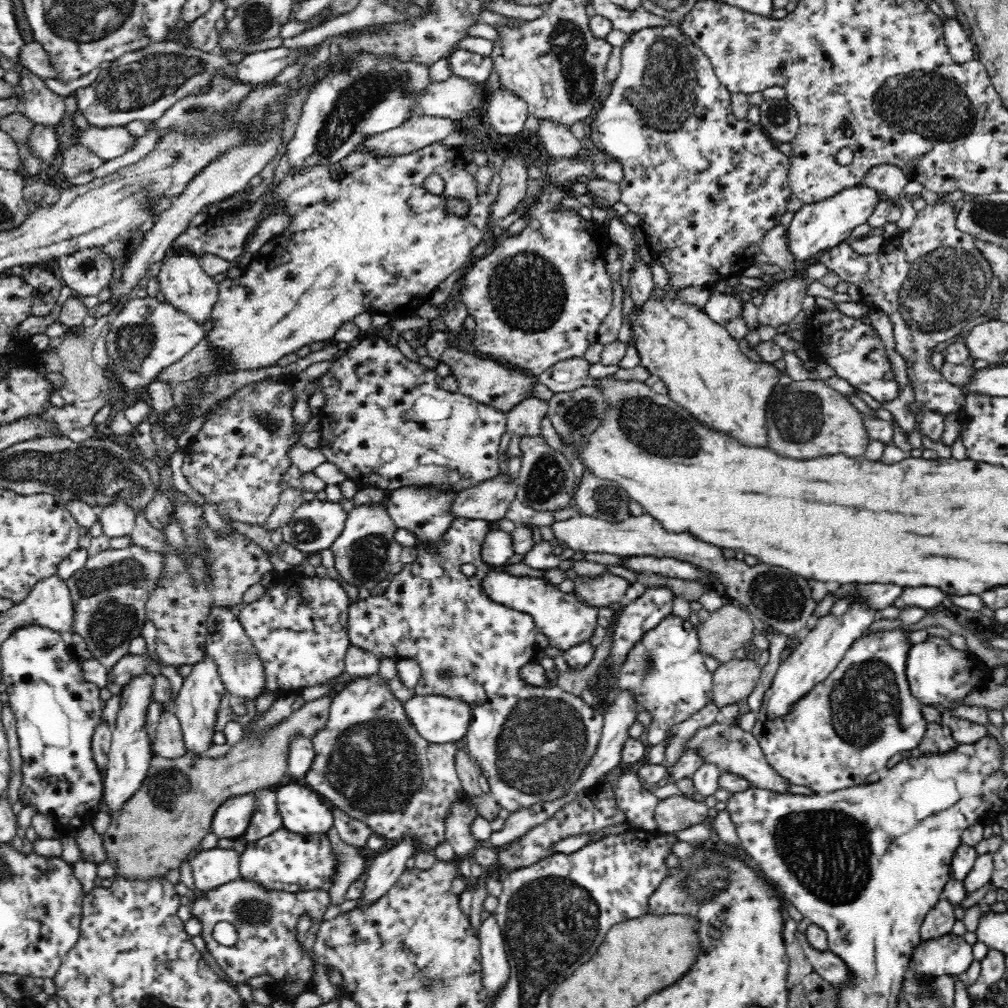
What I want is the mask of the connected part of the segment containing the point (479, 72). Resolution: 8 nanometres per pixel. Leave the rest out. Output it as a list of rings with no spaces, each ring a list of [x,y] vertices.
[[[470,50],[455,51],[448,56],[453,74],[467,76],[478,82],[485,82],[492,76],[493,61],[490,56],[470,52]]]

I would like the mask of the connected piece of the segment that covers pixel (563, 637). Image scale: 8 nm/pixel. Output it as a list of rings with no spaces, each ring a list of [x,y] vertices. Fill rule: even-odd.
[[[485,574],[482,580],[482,593],[492,602],[505,604],[531,613],[539,632],[547,636],[551,646],[562,650],[577,643],[586,643],[597,626],[597,609],[578,601],[572,592],[560,592],[555,585],[542,577],[502,576]]]

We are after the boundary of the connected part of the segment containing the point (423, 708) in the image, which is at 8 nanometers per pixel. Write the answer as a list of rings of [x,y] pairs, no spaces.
[[[414,695],[404,700],[409,726],[426,743],[461,745],[468,728],[468,707],[444,696]]]

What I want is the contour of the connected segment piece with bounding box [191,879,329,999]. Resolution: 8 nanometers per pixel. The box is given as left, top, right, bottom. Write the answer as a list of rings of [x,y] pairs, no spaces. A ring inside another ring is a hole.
[[[236,880],[230,884],[220,886],[220,888],[208,891],[206,896],[201,899],[192,900],[192,916],[197,917],[203,924],[201,936],[207,943],[208,951],[217,960],[222,970],[229,975],[229,977],[238,983],[248,983],[250,978],[269,973],[276,978],[276,984],[272,987],[272,991],[276,994],[276,999],[280,994],[285,998],[292,998],[303,991],[311,989],[313,973],[312,962],[310,956],[300,950],[297,940],[295,939],[296,922],[298,916],[302,912],[309,912],[313,918],[321,919],[324,912],[329,907],[329,893],[324,891],[305,892],[298,894],[290,894],[278,891],[264,891],[257,888],[254,884],[245,883],[244,880]],[[218,922],[231,922],[237,928],[238,939],[232,946],[220,945],[214,937],[212,937],[212,929]]]

